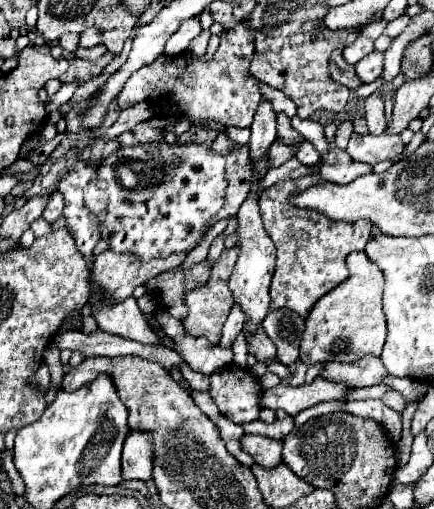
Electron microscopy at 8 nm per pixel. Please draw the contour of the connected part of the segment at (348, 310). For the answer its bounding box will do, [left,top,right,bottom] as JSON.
[299,251,387,365]

